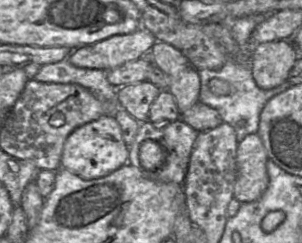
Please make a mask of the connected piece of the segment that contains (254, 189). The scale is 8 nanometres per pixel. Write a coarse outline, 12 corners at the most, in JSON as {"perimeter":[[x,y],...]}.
{"perimeter":[[258,133],[237,145],[233,198],[261,198],[268,187],[268,156]]}

